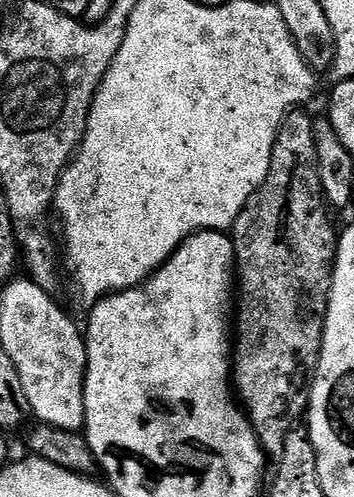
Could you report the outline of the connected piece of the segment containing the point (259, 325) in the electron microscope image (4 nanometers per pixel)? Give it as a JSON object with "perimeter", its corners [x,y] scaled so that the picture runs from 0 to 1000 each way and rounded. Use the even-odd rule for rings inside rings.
{"perimeter":[[[825,219],[777,270],[760,348],[689,412],[658,459],[669,547],[669,624],[658,634],[658,787],[757,918],[799,911],[805,879],[859,841],[879,767],[912,700],[912,656],[935,559],[946,547],[952,457],[935,451],[929,419],[901,380],[881,322],[890,252],[856,219]]]}

